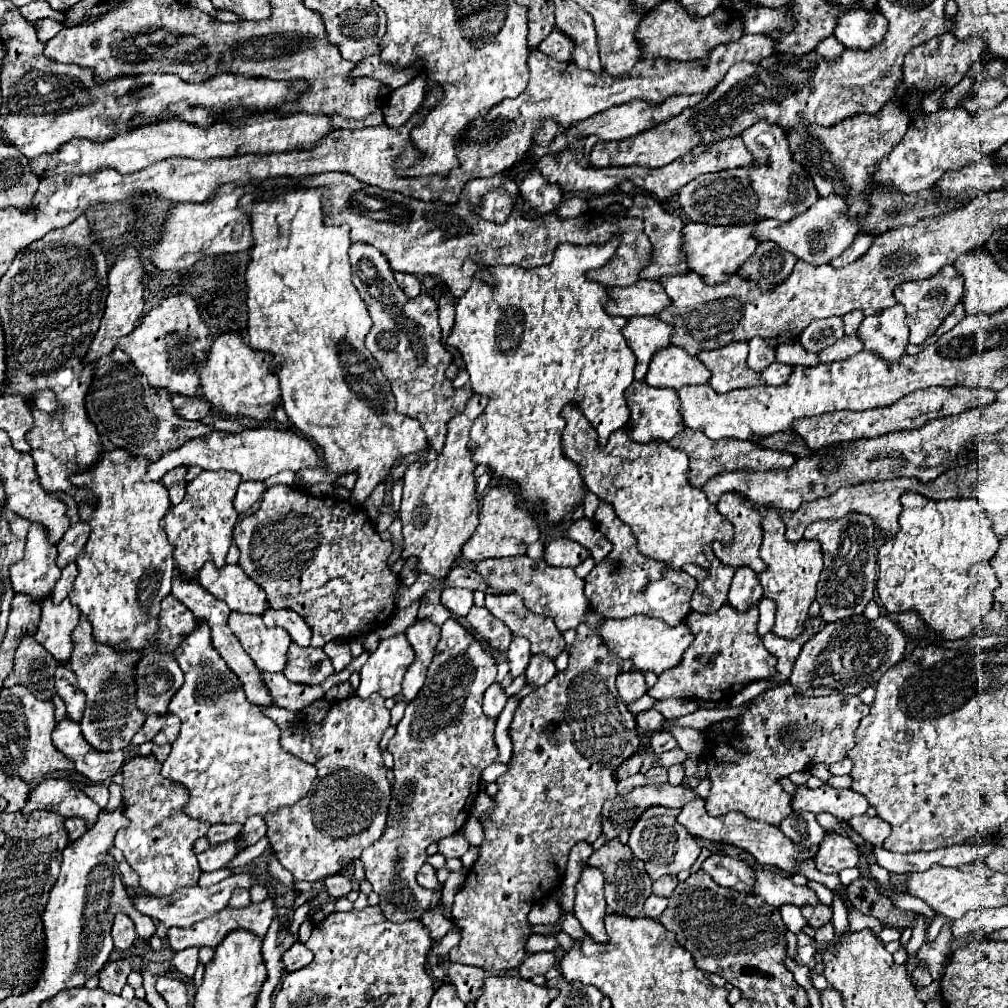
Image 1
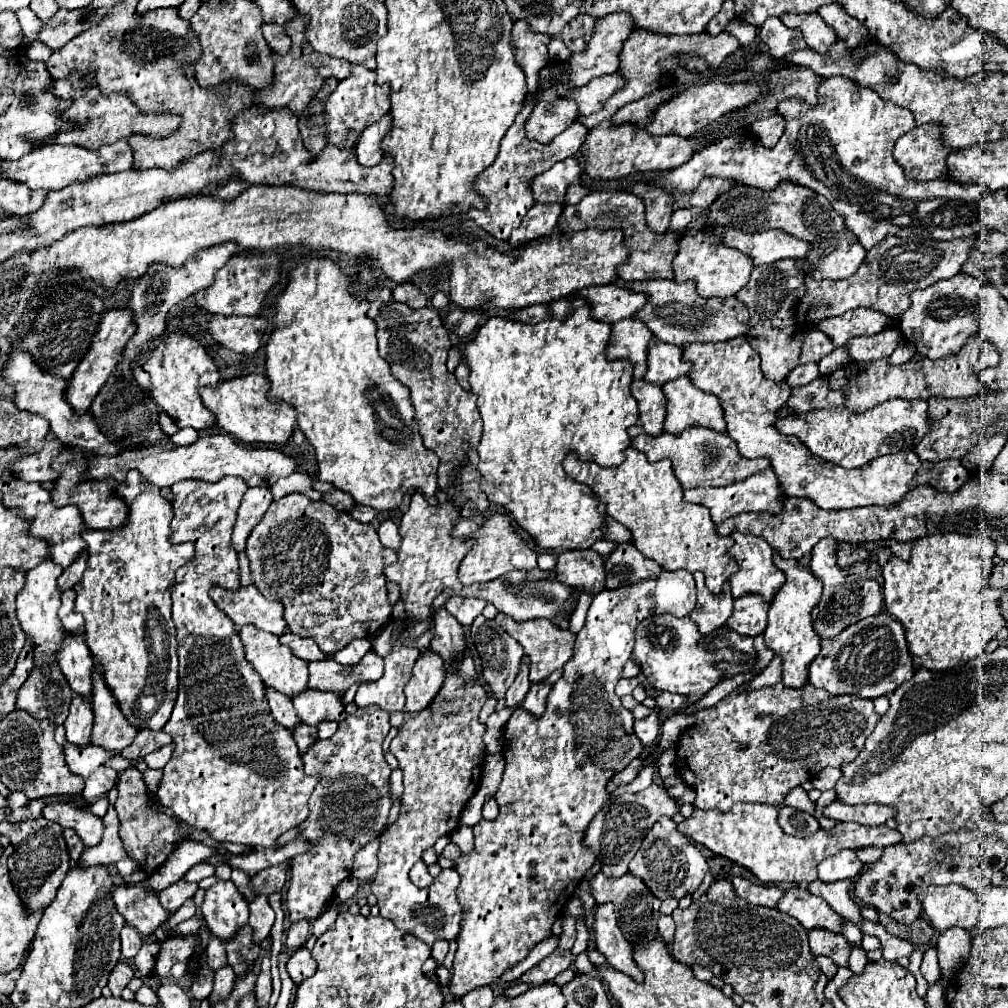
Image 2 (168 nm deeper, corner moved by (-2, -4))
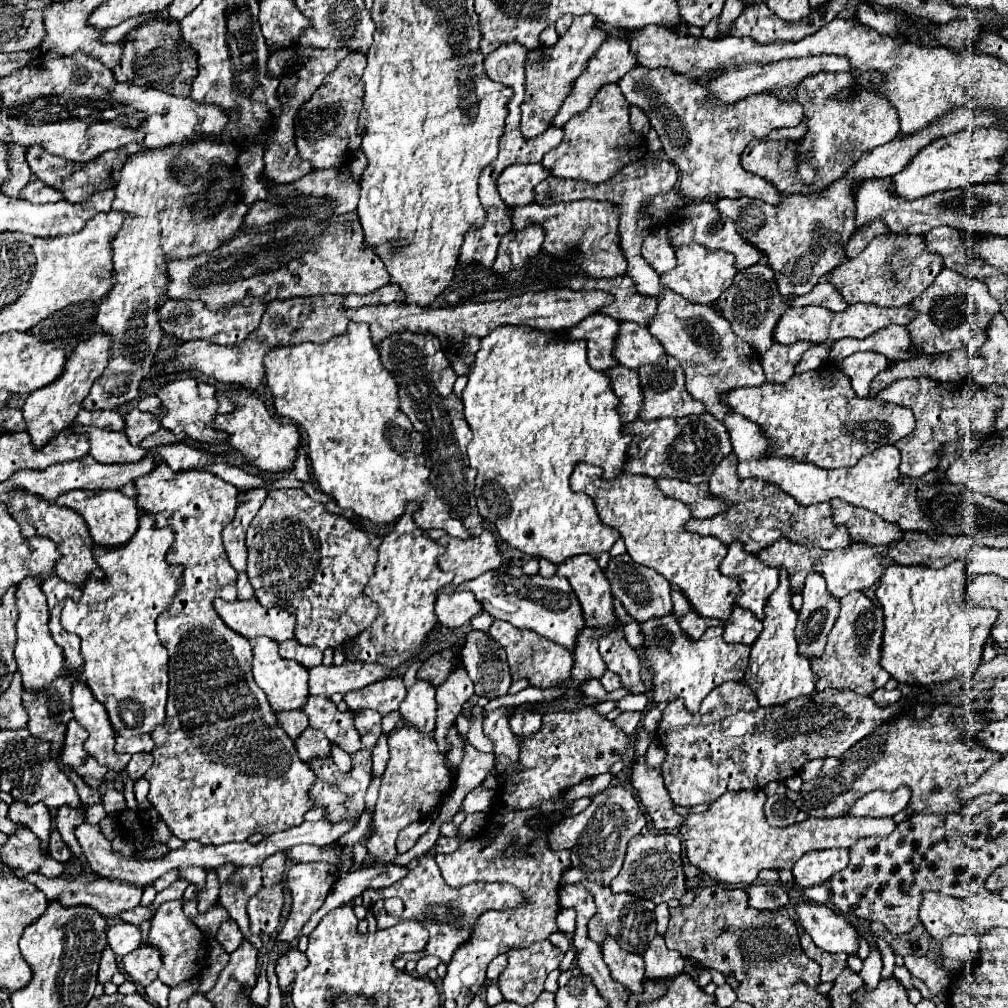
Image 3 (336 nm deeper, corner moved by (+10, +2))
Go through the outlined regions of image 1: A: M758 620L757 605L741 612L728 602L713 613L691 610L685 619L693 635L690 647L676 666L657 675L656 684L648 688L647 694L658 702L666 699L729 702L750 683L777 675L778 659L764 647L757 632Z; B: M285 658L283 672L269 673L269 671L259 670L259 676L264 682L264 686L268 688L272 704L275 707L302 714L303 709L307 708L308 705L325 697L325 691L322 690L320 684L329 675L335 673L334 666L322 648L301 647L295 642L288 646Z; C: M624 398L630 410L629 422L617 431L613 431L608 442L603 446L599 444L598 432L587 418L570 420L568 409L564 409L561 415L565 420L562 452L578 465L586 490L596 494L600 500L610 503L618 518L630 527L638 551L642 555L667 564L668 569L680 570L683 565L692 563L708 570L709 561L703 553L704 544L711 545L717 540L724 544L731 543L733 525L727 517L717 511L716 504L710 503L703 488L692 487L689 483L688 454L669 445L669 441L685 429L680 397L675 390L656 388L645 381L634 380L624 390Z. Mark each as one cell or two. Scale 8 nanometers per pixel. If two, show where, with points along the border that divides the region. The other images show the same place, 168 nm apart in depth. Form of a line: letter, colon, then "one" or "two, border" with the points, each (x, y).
A: one
B: two, border (283, 671), (283, 674), (294, 682), (319, 686)
C: two, border (628, 423), (630, 435), (639, 442), (649, 441), (653, 438), (663, 438), (668, 441)

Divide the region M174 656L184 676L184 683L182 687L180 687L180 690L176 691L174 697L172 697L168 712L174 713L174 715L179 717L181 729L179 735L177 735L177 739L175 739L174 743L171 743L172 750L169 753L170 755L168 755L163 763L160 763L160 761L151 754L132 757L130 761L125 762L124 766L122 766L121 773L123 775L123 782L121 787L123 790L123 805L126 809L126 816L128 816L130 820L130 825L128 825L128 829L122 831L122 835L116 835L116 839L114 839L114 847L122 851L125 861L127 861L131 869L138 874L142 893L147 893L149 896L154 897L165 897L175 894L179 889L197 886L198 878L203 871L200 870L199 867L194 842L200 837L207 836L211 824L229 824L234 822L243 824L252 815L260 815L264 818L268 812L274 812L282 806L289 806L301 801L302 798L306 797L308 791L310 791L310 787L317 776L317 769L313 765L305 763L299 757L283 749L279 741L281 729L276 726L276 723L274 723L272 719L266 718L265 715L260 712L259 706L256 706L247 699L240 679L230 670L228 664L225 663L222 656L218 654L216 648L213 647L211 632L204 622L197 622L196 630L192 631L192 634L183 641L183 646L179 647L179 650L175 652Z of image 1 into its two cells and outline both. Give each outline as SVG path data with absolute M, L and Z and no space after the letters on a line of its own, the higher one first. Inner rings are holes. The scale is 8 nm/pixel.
M197 622L196 630L183 641L183 646L174 656L184 676L184 683L172 697L168 712L179 717L181 729L177 739L171 743L172 750L162 763L161 773L172 782L182 783L189 791L190 799L184 811L190 817L211 824L243 824L252 815L264 818L268 812L306 797L316 779L317 769L283 749L279 741L281 729L260 712L259 706L247 699L240 679L213 647L211 632L204 622Z
M138 755L124 763L122 795L126 816L130 820L128 829L116 835L114 847L122 851L125 861L139 876L142 893L165 897L186 887L197 886L200 870L194 842L207 836L211 823L190 817L184 811L190 793L179 782L164 778L162 763L151 755Z

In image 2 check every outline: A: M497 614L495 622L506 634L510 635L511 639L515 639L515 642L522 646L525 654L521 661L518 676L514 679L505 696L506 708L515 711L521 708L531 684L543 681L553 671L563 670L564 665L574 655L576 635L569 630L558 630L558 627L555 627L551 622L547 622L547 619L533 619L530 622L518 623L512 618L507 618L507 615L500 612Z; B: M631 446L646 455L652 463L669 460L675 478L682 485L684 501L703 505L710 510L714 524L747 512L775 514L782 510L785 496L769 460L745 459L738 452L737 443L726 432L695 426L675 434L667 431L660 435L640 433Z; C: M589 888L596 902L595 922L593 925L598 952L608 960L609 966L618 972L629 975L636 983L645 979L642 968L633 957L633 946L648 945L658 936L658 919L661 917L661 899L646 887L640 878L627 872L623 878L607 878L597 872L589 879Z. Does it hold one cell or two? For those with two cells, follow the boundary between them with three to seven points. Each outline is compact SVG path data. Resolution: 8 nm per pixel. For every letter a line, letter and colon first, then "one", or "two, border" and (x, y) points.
A: two, border (526, 655), (527, 673), (531, 683)
B: two, border (771, 466), (722, 486), (703, 486), (683, 490)
C: two, border (597, 906), (604, 903), (610, 903), (613, 906), (617, 925), (624, 938), (632, 946)

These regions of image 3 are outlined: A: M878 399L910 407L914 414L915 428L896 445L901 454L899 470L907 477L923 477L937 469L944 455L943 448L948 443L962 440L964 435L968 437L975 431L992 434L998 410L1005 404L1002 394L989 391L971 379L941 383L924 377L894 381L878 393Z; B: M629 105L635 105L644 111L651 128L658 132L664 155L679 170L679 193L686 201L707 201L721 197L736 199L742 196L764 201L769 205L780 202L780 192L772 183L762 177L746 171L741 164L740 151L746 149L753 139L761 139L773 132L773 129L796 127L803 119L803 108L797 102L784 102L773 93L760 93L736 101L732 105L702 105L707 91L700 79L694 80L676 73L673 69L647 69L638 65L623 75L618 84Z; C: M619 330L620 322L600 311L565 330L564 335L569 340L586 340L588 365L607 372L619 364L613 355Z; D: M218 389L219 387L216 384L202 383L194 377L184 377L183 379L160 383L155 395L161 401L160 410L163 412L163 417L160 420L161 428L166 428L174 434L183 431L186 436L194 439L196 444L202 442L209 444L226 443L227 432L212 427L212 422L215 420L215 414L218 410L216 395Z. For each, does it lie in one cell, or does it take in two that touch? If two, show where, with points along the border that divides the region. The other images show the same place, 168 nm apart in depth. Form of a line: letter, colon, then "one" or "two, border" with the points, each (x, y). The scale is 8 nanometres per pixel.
A: one
B: one
C: one
D: one

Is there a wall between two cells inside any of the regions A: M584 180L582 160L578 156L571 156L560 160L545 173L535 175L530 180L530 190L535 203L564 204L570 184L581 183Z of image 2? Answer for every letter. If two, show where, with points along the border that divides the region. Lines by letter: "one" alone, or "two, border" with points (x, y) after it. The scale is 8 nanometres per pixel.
A: one

